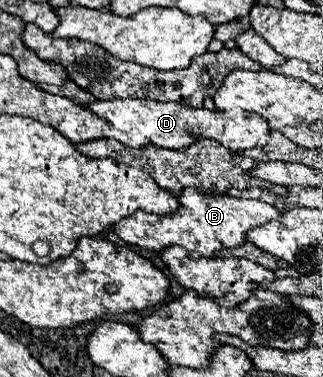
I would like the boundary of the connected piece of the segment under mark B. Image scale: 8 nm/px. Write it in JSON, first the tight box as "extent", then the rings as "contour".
{"extent":[113,188,279,258],"contour":[[[183,188],[179,194],[173,194],[173,196],[179,202],[179,208],[175,212],[157,216],[157,214],[139,210],[133,216],[127,216],[125,220],[115,222],[113,232],[127,244],[133,244],[139,248],[159,252],[171,244],[177,244],[195,256],[211,258],[213,252],[217,252],[219,248],[235,248],[243,244],[245,242],[243,236],[249,228],[255,228],[279,216],[279,210],[275,206],[261,200],[231,198],[227,194],[209,196],[199,192],[197,188]]]}

